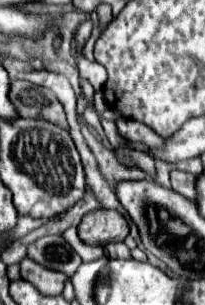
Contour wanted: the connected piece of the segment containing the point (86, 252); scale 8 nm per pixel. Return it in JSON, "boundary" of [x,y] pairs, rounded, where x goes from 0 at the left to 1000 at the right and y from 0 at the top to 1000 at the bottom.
{"boundary":[[[337,744],[337,751],[307,764],[307,777],[317,777],[317,784],[337,790],[337,803],[395,836],[405,856],[463,856],[463,849],[483,849],[493,836],[512,836],[512,823],[502,823],[493,803],[424,803],[424,797],[405,797],[405,790],[385,784],[385,770],[376,770],[376,744]]]}

